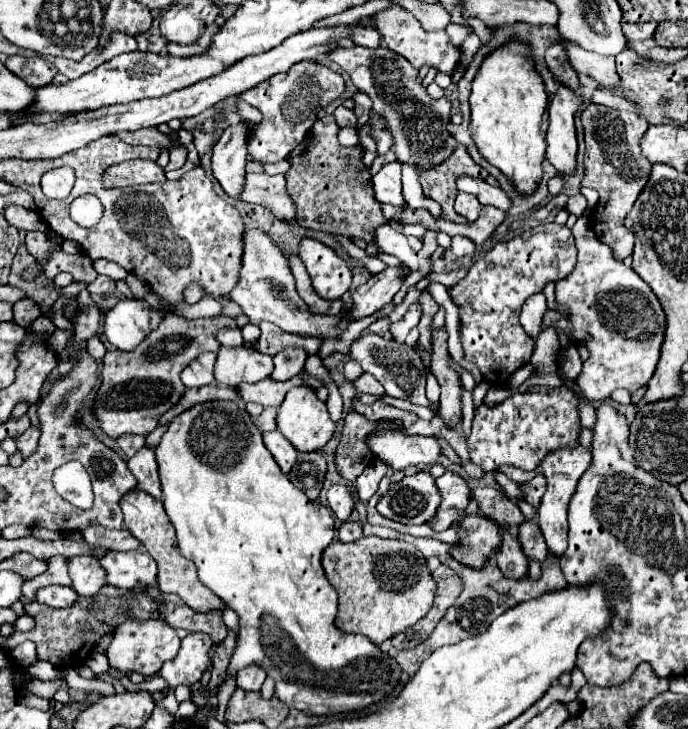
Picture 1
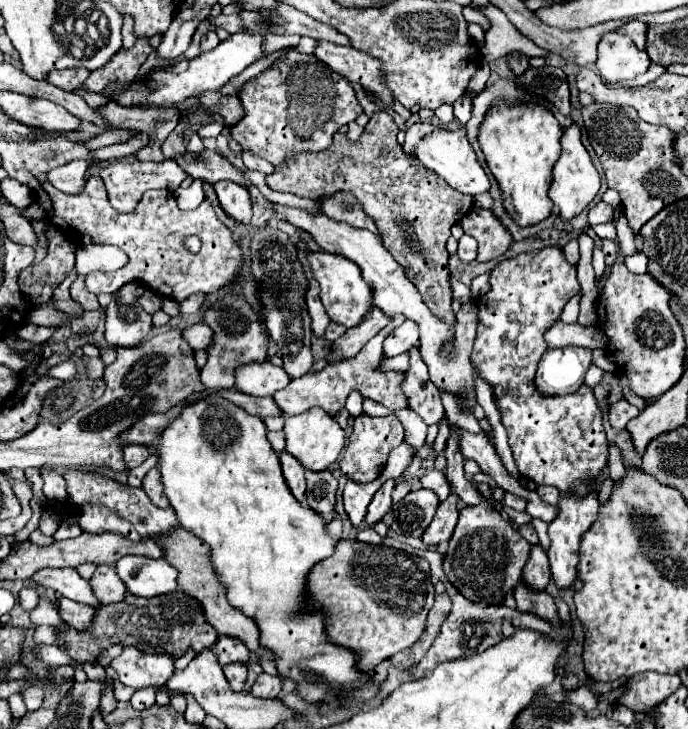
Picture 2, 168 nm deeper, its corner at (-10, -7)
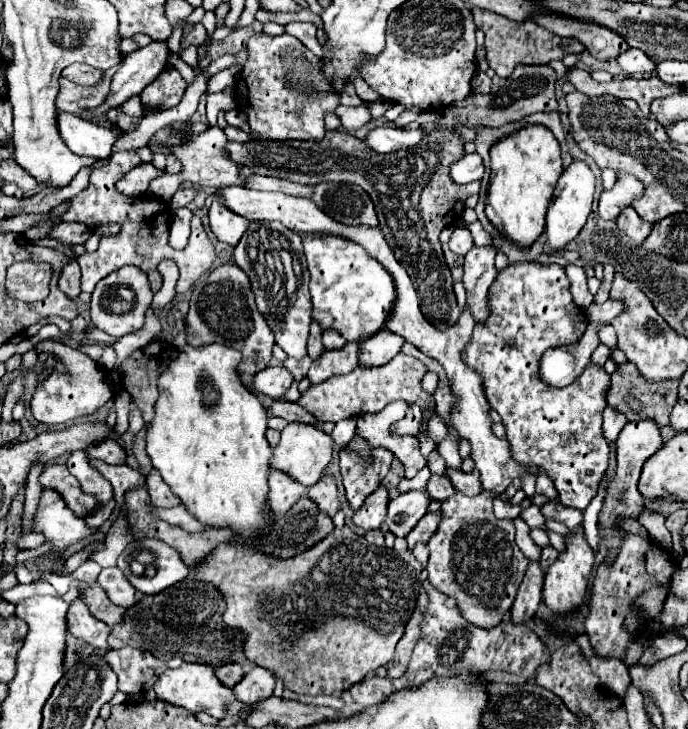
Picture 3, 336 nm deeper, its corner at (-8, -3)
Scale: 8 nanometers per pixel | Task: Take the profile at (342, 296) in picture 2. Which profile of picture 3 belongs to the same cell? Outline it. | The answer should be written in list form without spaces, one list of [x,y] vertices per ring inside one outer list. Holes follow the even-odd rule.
[[[307,234],[303,238],[307,268],[311,274],[309,292],[313,300],[313,318],[321,328],[335,328],[345,340],[361,340],[383,328],[395,300],[393,278],[377,260],[351,240],[339,236]]]

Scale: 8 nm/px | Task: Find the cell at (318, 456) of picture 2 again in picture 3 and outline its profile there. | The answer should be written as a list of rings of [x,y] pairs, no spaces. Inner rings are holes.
[[[287,424],[285,430],[281,432],[279,444],[273,448],[271,468],[287,472],[297,482],[311,486],[323,476],[325,466],[331,462],[331,454],[333,454],[333,440],[319,426],[315,426],[315,424]]]

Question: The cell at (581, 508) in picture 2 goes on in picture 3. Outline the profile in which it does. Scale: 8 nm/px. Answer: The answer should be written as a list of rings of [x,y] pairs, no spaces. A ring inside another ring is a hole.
[[[583,526],[573,528],[569,536],[565,536],[565,550],[559,552],[557,560],[547,568],[545,574],[545,586],[543,586],[543,600],[551,608],[553,614],[565,614],[575,610],[589,588],[589,578],[593,576],[593,564],[595,564],[595,554],[591,546],[587,544],[587,536]]]

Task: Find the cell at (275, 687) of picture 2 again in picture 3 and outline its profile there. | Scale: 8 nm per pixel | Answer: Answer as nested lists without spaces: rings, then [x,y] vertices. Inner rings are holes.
[[[255,666],[243,676],[243,680],[233,688],[233,692],[241,702],[253,704],[271,696],[273,688],[275,688],[275,676],[269,670]]]

